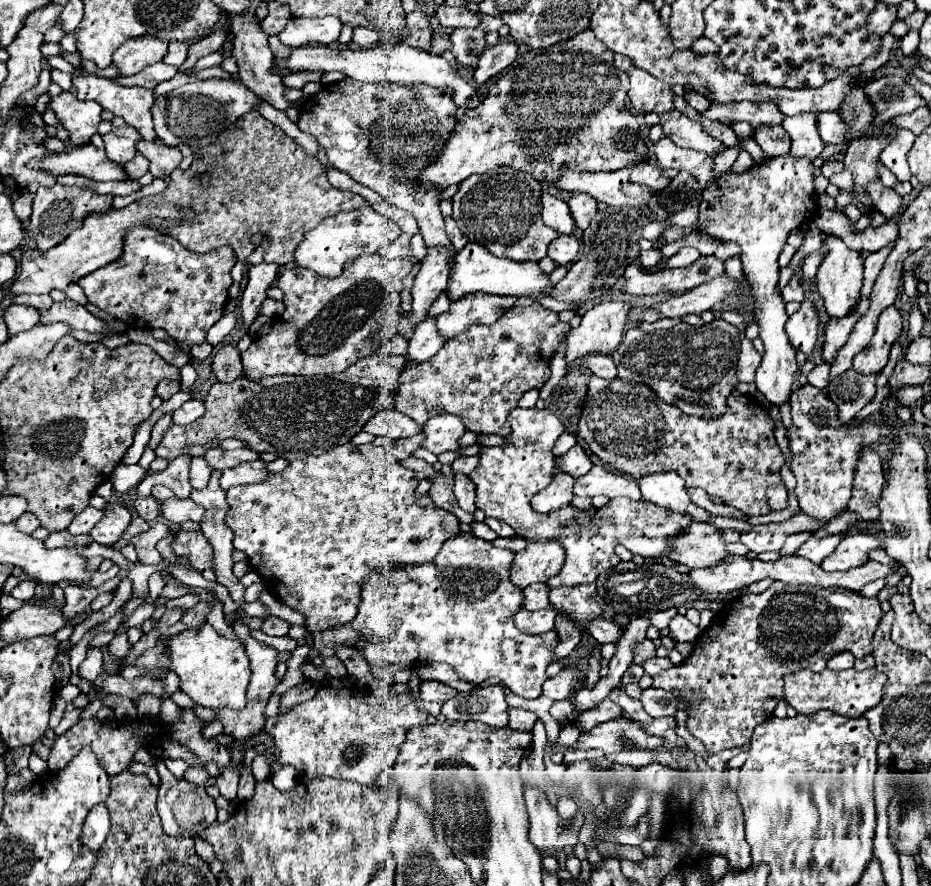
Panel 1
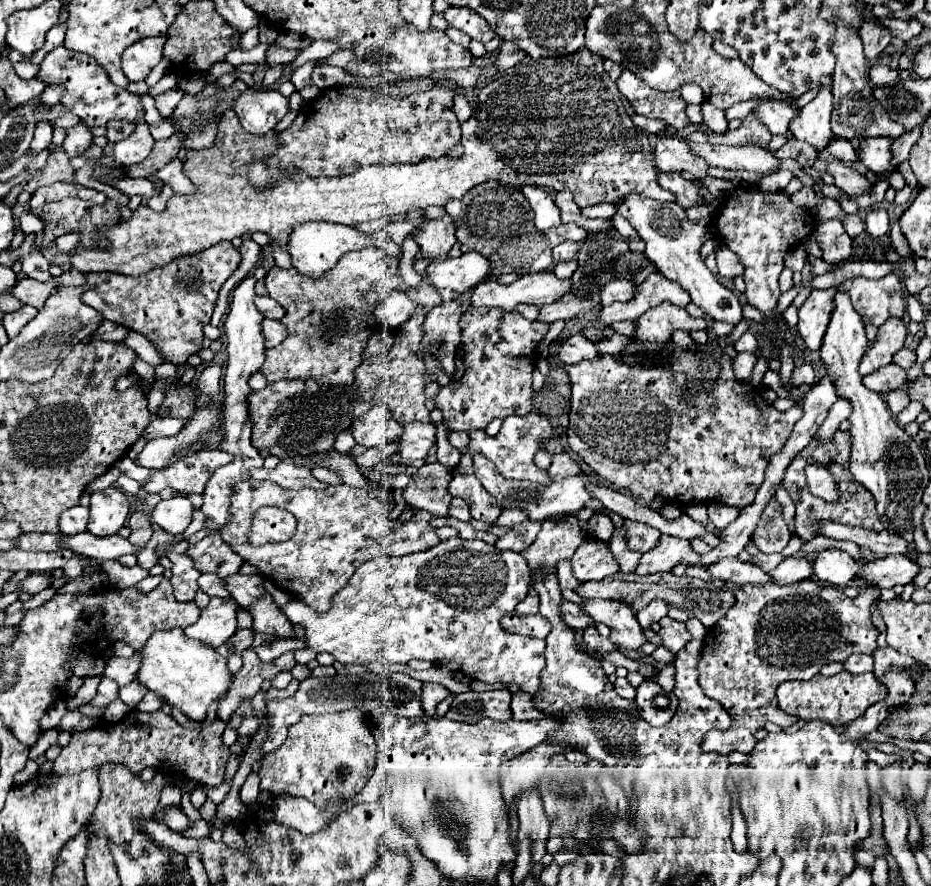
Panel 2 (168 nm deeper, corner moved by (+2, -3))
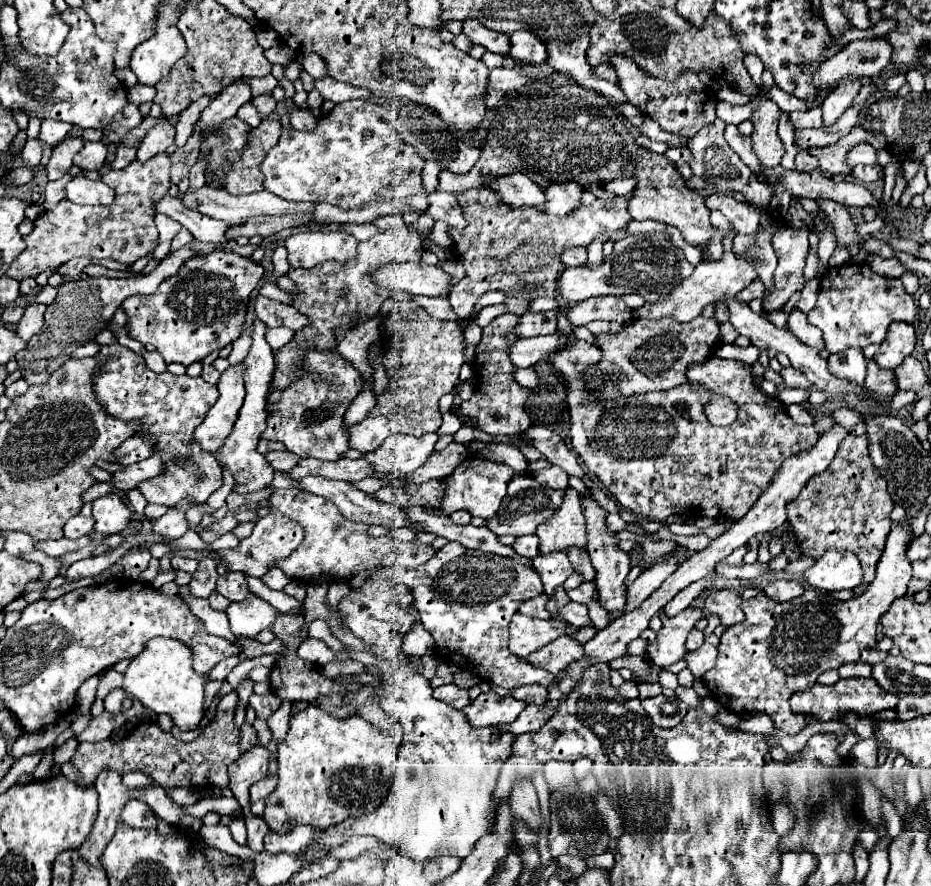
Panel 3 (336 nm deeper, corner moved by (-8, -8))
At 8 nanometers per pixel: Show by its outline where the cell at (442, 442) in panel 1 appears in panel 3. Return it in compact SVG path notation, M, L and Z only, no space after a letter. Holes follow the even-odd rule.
M426 433L422 437L414 435L390 435L384 445L368 455L364 455L378 473L412 473L422 467L434 453L436 433Z

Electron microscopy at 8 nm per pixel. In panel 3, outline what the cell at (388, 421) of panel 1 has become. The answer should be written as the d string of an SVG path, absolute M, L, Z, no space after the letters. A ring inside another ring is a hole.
M368 417L350 429L350 447L362 453L376 451L392 435L388 417Z

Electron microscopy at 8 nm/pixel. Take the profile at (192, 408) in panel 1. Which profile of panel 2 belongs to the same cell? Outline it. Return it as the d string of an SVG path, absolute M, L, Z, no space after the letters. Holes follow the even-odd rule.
M154 418L144 428L144 436L148 440L162 438L162 436L174 436L174 434L178 434L178 430L182 430L182 426L184 426L184 420L180 420L180 418Z

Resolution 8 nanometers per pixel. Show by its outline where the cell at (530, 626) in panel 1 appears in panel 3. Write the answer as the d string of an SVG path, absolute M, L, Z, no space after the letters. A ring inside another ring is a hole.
M516 613L510 621L510 643L508 649L518 657L528 657L530 653L542 649L554 639L568 633L568 627L558 619L536 619Z

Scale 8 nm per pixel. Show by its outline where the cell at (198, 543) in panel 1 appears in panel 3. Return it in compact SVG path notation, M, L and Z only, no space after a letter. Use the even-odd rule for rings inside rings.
M272 511L264 519L256 521L254 533L248 539L240 541L236 549L220 551L218 565L222 565L226 571L240 571L244 575L260 579L270 567L274 567L276 559L284 559L292 551L296 551L302 539L304 539L304 529L298 523L292 523L292 519L288 519L288 515L280 515L280 511Z

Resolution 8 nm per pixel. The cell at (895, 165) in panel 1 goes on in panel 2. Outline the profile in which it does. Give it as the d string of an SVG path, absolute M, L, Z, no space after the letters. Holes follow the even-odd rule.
M862 138L858 146L860 162L872 172L884 172L890 168L892 138Z

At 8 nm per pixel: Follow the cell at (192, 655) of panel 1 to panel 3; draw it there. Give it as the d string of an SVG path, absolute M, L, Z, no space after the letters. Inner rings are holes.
M152 637L146 643L146 649L132 659L130 667L124 673L124 689L140 699L154 713L168 713L184 731L196 729L206 713L204 709L204 687L208 675L200 675L192 667L192 651L180 639Z

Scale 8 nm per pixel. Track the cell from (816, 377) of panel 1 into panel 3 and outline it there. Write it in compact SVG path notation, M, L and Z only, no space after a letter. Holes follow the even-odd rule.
M786 367L786 369L782 369L782 379L784 379L784 383L788 385L788 387L802 387L802 389L810 389L812 385L808 383L808 379L806 379L806 375L802 373L802 371L796 371L794 367Z

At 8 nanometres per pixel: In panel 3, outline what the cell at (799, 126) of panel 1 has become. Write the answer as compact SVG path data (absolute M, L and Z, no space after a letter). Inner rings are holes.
M850 81L850 83L836 87L836 91L832 91L832 95L828 95L824 99L824 103L822 103L824 123L822 123L822 127L832 127L832 123L836 123L836 119L852 105L852 99L858 95L860 87L862 85L858 81Z

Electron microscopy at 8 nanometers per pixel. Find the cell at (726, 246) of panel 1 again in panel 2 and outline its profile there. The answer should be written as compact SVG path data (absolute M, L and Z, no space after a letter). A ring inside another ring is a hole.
M726 246L716 248L716 262L718 262L720 274L726 278L736 278L736 276L742 276L742 272L744 272L740 258L732 250L728 250Z

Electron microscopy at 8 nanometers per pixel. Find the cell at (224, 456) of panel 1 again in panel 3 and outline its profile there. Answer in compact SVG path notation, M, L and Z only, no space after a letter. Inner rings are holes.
M118 343L110 345L110 347L102 347L100 353L96 355L96 359L102 361L102 369L98 375L94 375L92 383L94 383L94 391L96 391L96 399L98 403L114 417L124 419L124 421L142 421L142 429L150 435L158 435L160 441L156 445L164 447L166 453L166 471L156 477L156 479L146 479L138 485L140 493L146 497L148 503L164 503L168 507L176 507L180 501L190 499L194 505L202 505L206 503L206 499L222 485L222 467L218 465L218 461L212 457L212 453L202 453L200 447L190 443L190 425L200 425L204 421L206 411L216 403L218 399L218 389L216 385L206 383L202 377L190 377L190 375L172 375L168 371L164 373L154 373L146 367L144 357L136 355L134 351L130 351L128 347L122 347Z

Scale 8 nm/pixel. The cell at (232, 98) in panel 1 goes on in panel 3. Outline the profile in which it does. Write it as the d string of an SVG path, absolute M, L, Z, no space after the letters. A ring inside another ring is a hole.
M300 107L290 109L290 125L298 131L312 131L316 127L316 121L318 119L308 109L300 109Z

